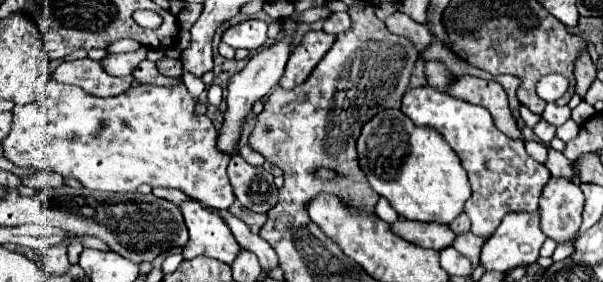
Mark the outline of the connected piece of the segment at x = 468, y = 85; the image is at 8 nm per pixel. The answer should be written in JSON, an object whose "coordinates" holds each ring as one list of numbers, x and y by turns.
{"coordinates":[[460,75,452,77,448,85,448,93,452,97,464,99,474,105,482,105,490,111,494,125,508,137,522,137,520,129,516,127,516,119,512,117,512,111,508,109,508,99,506,91,502,89,500,83,492,79,482,79,482,77,470,77,470,75]]}

